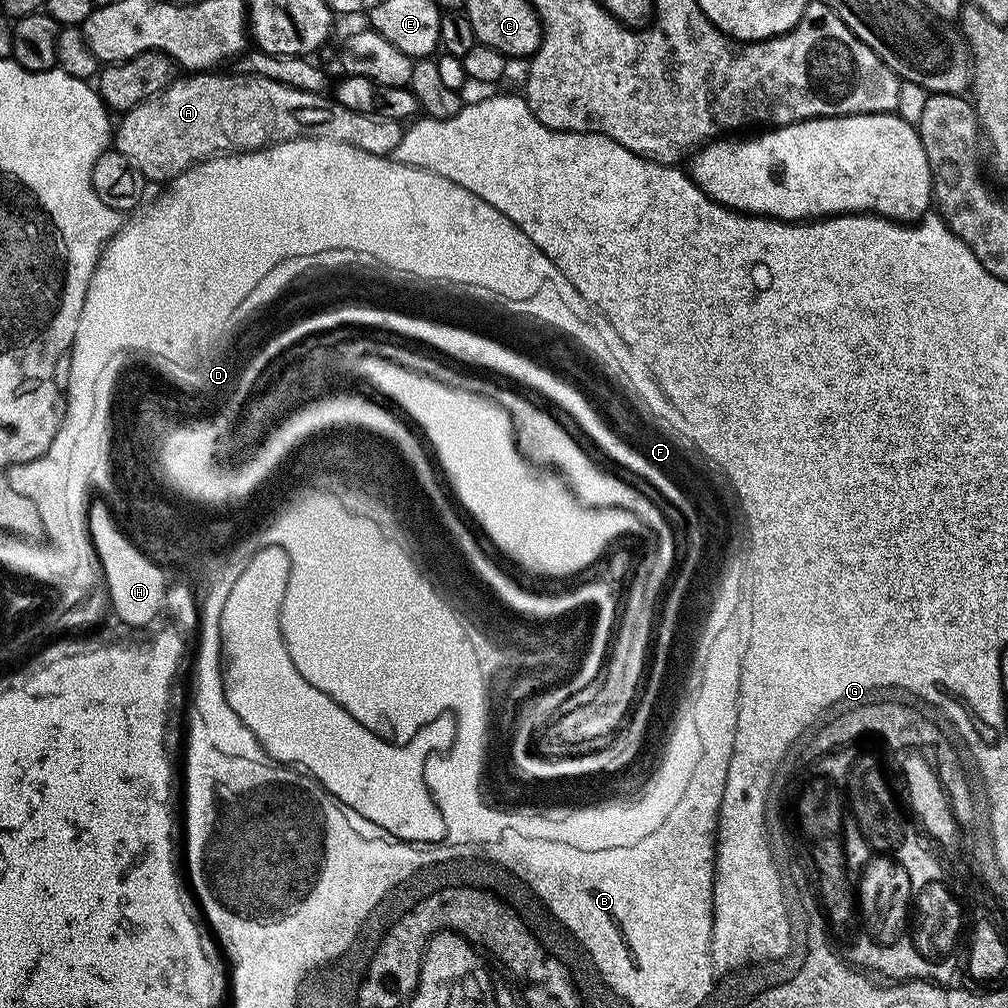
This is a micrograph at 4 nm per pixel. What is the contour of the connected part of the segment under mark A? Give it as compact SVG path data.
M220 74L185 75L162 94L123 113L124 121L119 121L114 132L115 151L130 158L153 185L167 185L197 164L221 154L262 152L275 144L305 138L336 140L371 156L381 155L382 122L378 118L354 114L354 110L346 110L327 95L294 90L270 78L216 75Z

